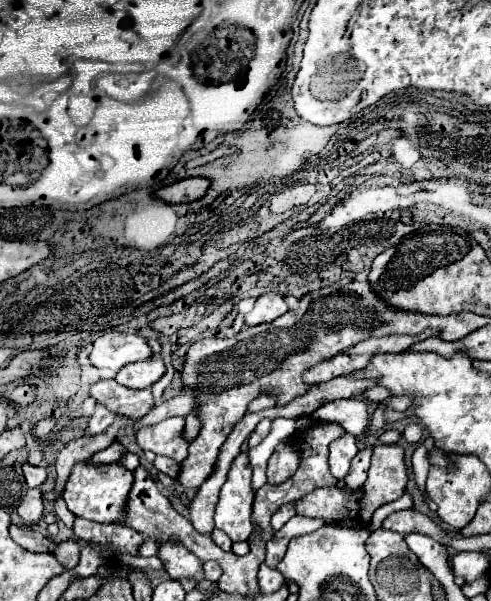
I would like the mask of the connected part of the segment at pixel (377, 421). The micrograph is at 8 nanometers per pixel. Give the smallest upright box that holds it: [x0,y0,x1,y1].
[365,408,385,436]

